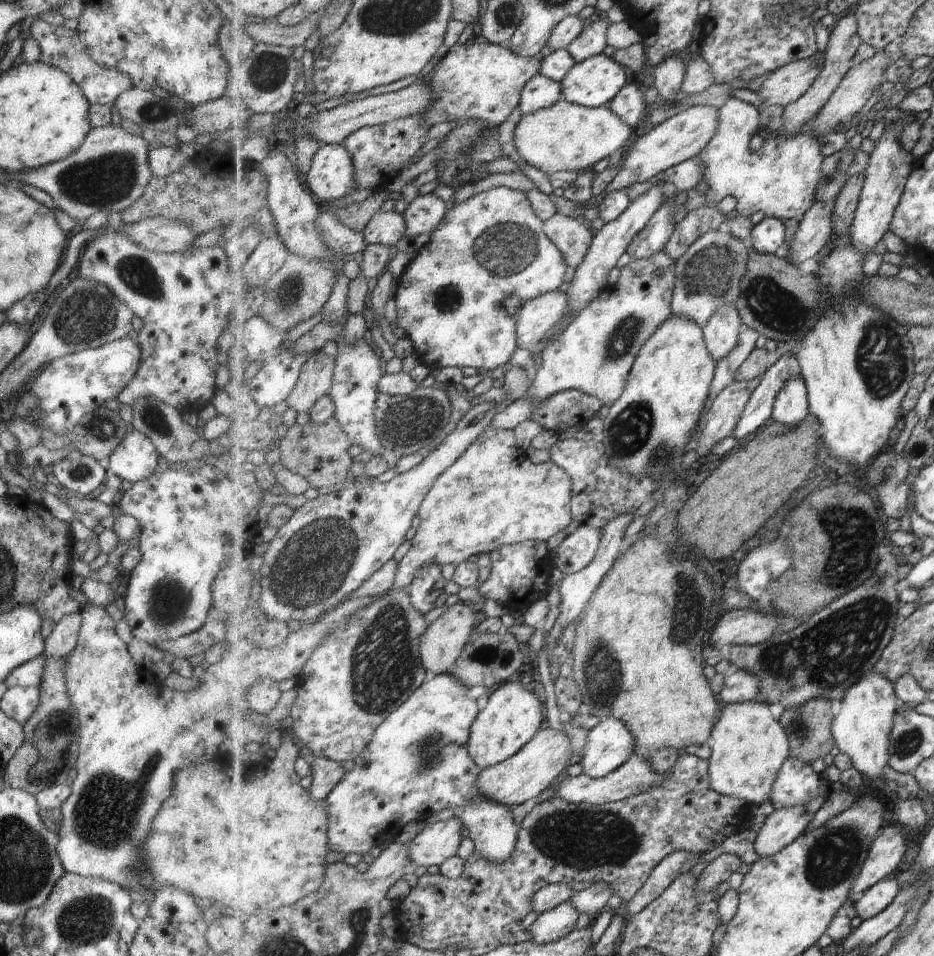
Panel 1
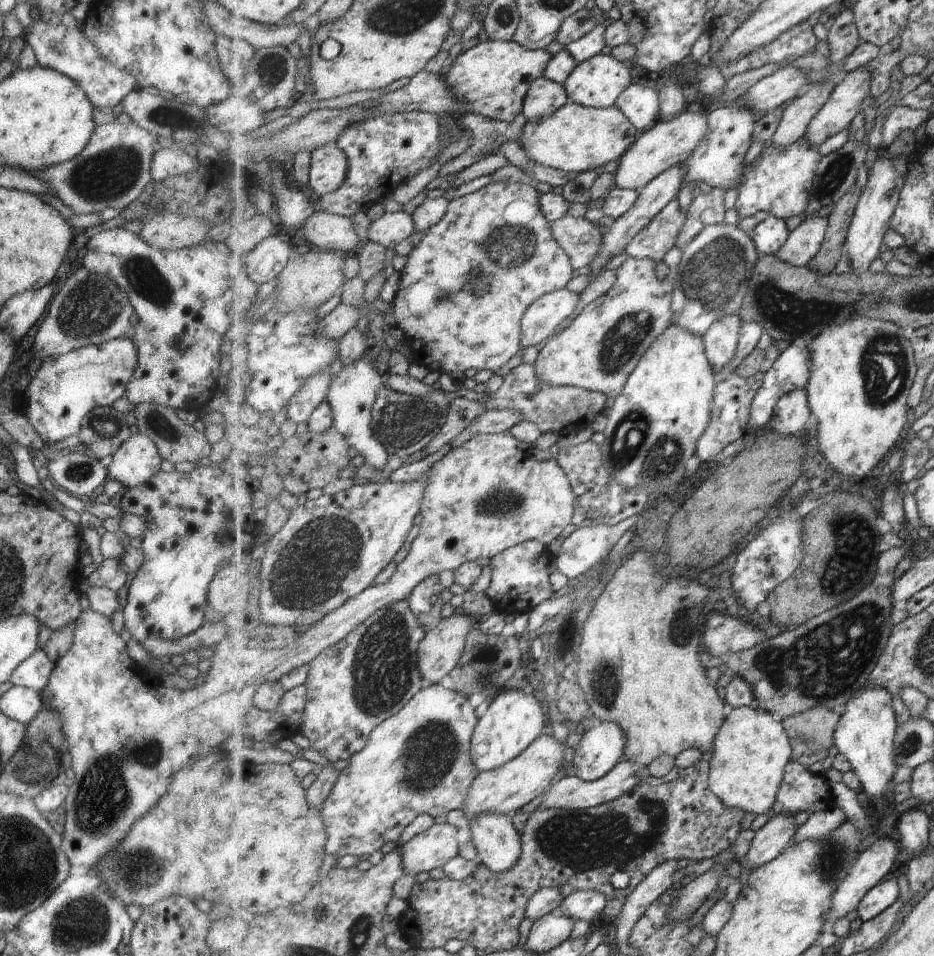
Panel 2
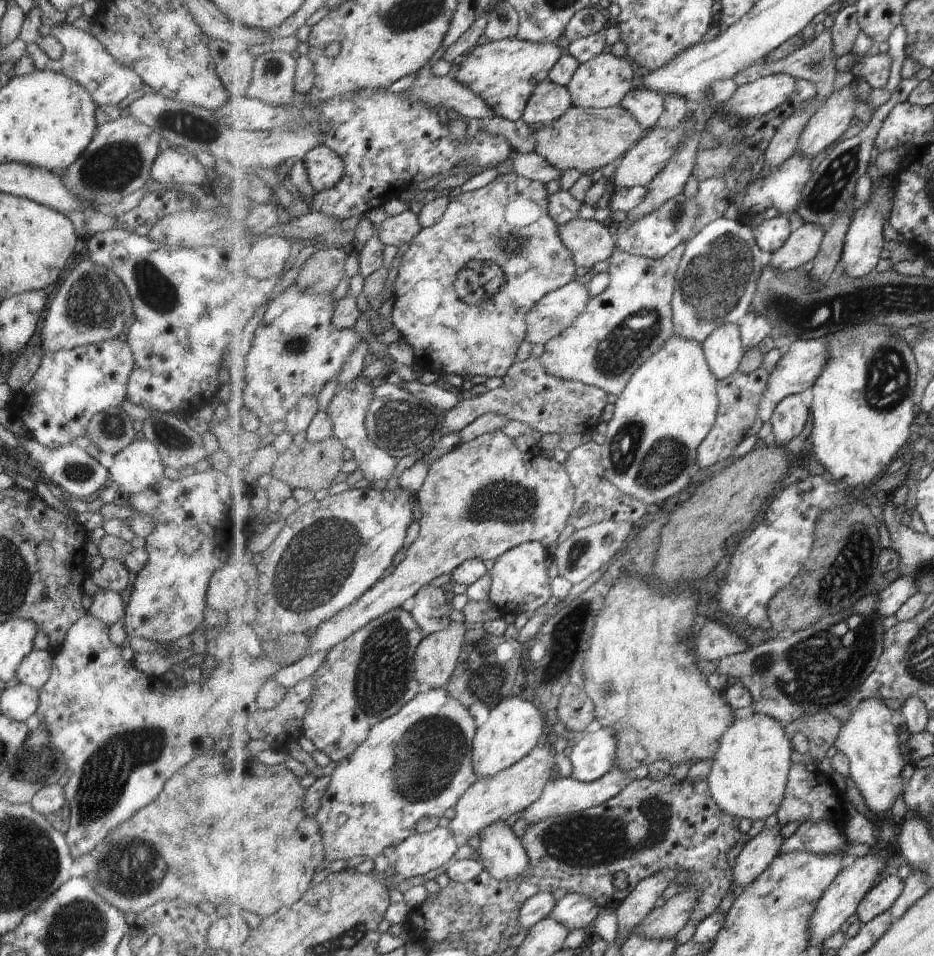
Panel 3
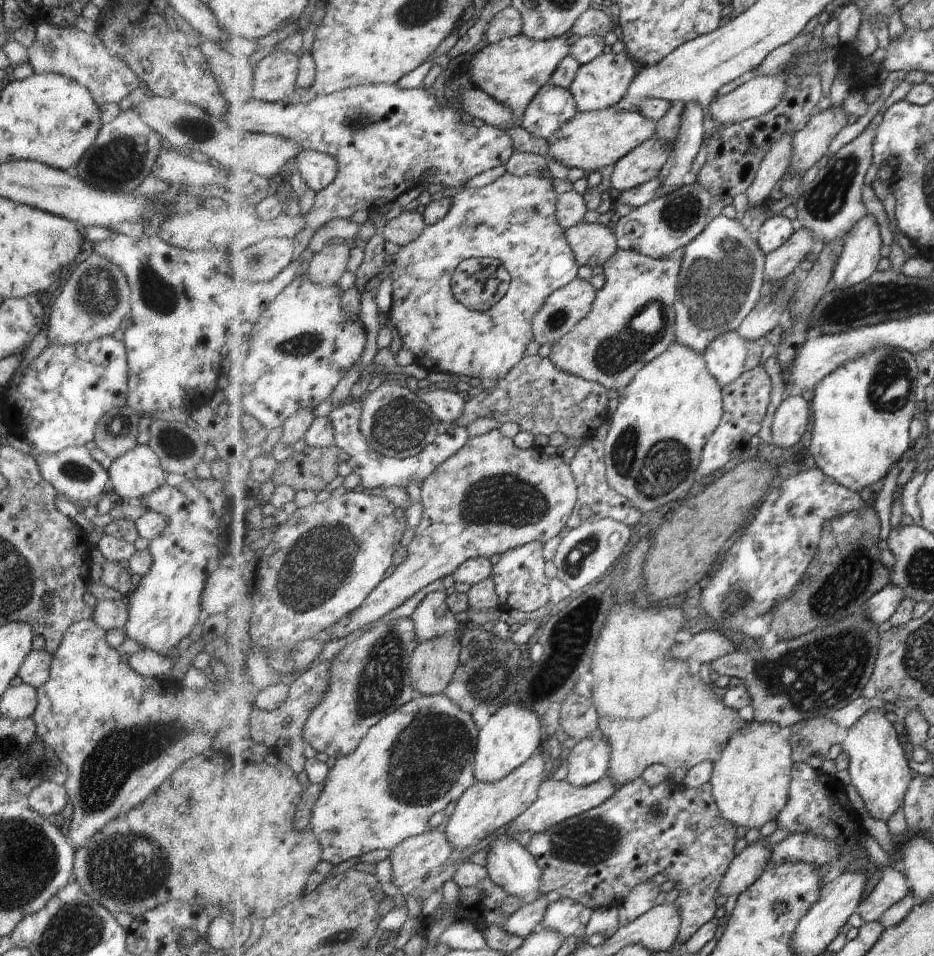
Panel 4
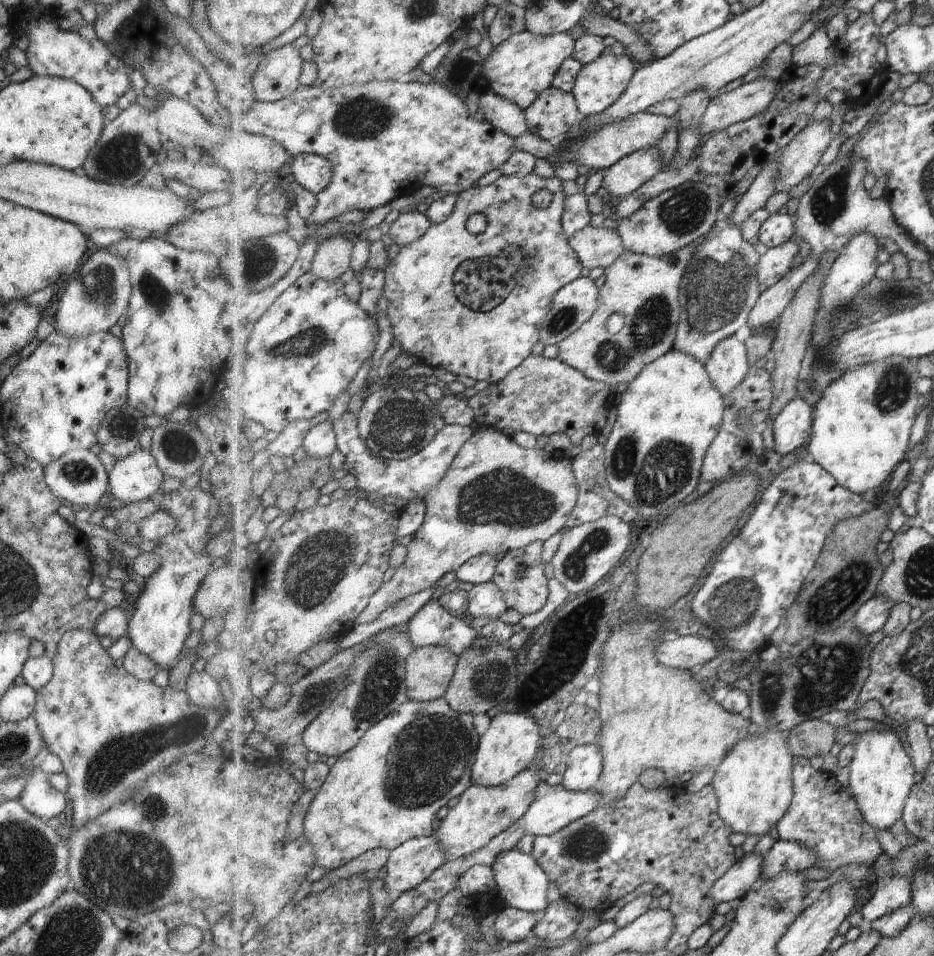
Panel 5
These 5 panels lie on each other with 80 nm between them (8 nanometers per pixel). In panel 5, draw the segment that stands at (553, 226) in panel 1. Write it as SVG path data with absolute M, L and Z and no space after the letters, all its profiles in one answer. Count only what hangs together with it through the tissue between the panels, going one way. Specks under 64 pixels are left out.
M589 225L569 237L569 241L582 265L588 269L596 266L606 269L627 252L615 229Z

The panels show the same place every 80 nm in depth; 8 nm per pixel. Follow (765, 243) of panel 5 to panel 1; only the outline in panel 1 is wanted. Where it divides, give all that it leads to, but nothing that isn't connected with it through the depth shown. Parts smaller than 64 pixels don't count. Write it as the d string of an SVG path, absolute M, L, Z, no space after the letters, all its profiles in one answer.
M765 217L750 232L750 244L760 253L775 254L785 242L783 221L775 217Z

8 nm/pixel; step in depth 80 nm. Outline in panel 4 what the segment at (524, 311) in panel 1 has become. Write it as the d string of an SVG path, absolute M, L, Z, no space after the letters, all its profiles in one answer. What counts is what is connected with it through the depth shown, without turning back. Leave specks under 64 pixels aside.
M578 277L547 297L546 304L534 316L534 340L552 345L560 341L594 308L597 291L587 279Z

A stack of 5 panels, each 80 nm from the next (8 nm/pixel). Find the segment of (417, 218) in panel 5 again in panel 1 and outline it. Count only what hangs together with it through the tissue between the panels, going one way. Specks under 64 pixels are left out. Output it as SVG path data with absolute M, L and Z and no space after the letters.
M379 211L361 234L368 245L387 245L394 248L406 234L404 216L392 211Z

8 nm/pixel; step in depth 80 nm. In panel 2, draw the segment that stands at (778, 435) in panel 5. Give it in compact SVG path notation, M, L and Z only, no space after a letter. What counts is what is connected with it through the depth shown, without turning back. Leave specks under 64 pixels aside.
M795 389L776 402L769 427L784 437L799 435L805 430L811 413L808 392L806 389Z

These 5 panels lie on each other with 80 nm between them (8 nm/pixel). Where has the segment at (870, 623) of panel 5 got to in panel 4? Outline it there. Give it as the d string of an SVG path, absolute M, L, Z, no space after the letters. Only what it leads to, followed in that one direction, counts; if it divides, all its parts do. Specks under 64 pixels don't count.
M889 584L866 602L865 612L875 624L883 624L890 620L905 599L906 594L900 586Z

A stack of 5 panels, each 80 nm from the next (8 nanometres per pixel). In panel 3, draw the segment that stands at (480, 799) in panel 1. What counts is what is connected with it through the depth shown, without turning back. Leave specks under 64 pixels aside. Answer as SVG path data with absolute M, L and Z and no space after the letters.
M497 821L483 829L475 840L485 870L499 881L524 877L530 859L518 834L505 821Z

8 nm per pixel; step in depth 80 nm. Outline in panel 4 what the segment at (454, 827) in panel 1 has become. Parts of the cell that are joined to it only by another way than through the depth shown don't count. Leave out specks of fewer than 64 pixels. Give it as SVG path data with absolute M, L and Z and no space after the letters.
M431 830L409 837L391 850L389 860L394 870L394 881L400 886L418 881L433 868L444 866L451 858L455 846L449 842L445 831Z

